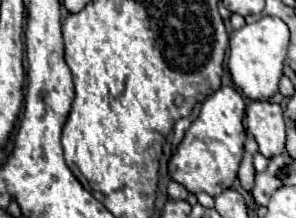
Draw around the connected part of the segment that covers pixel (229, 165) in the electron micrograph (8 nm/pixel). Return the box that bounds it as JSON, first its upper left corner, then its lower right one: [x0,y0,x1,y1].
[167,87,245,197]

